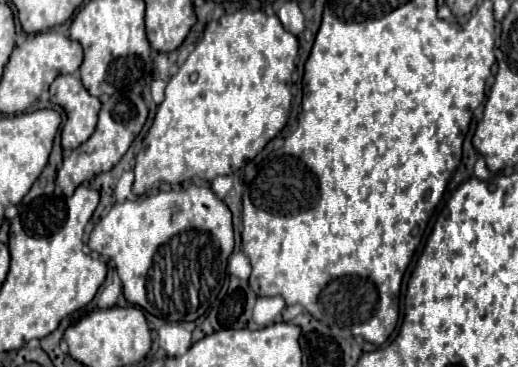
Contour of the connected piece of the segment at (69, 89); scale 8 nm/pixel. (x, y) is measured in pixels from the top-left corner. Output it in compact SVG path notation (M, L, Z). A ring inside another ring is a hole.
M72 74L58 76L50 86L50 96L50 100L60 104L68 116L62 128L62 146L64 150L74 150L92 136L102 102L88 94L80 78Z

